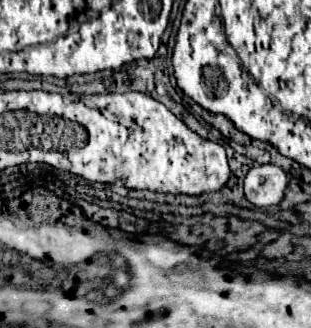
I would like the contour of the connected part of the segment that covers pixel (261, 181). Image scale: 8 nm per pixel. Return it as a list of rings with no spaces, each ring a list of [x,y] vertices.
[[[263,164],[251,168],[246,175],[245,197],[255,206],[271,206],[283,200],[287,176],[279,166]]]

